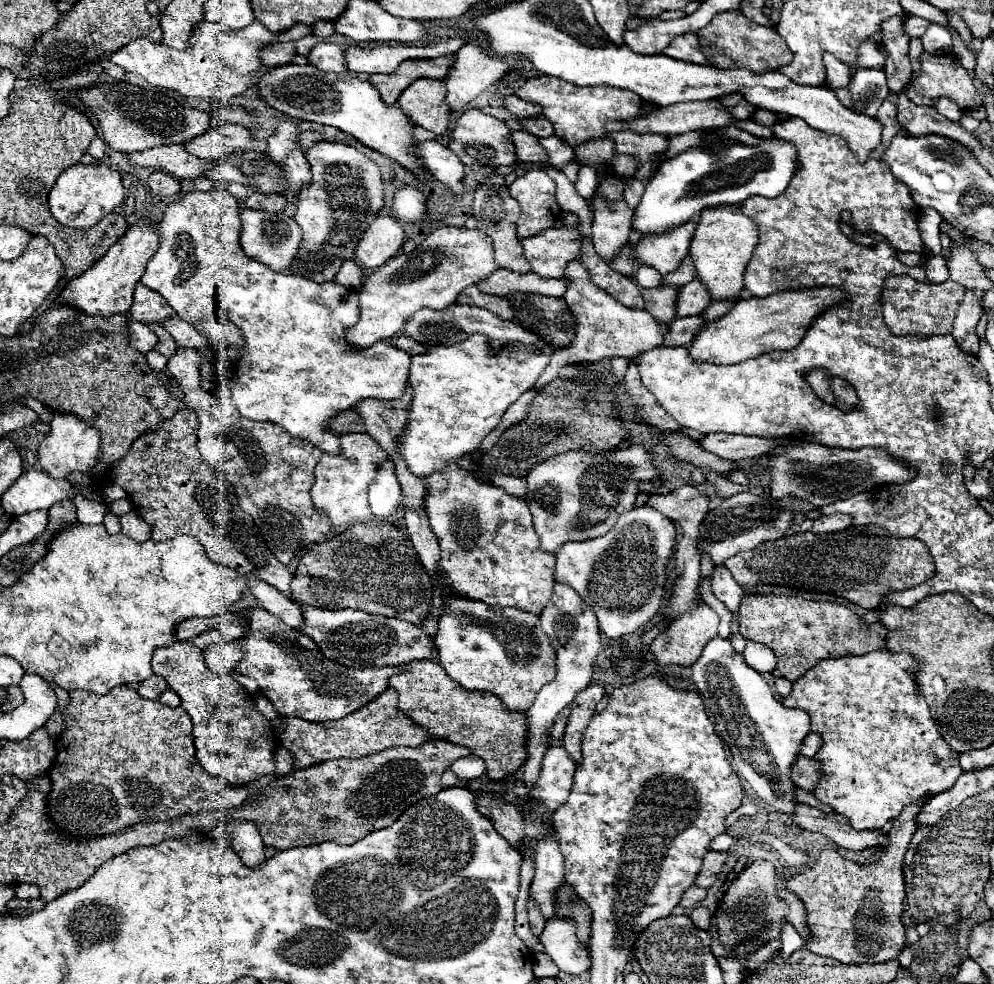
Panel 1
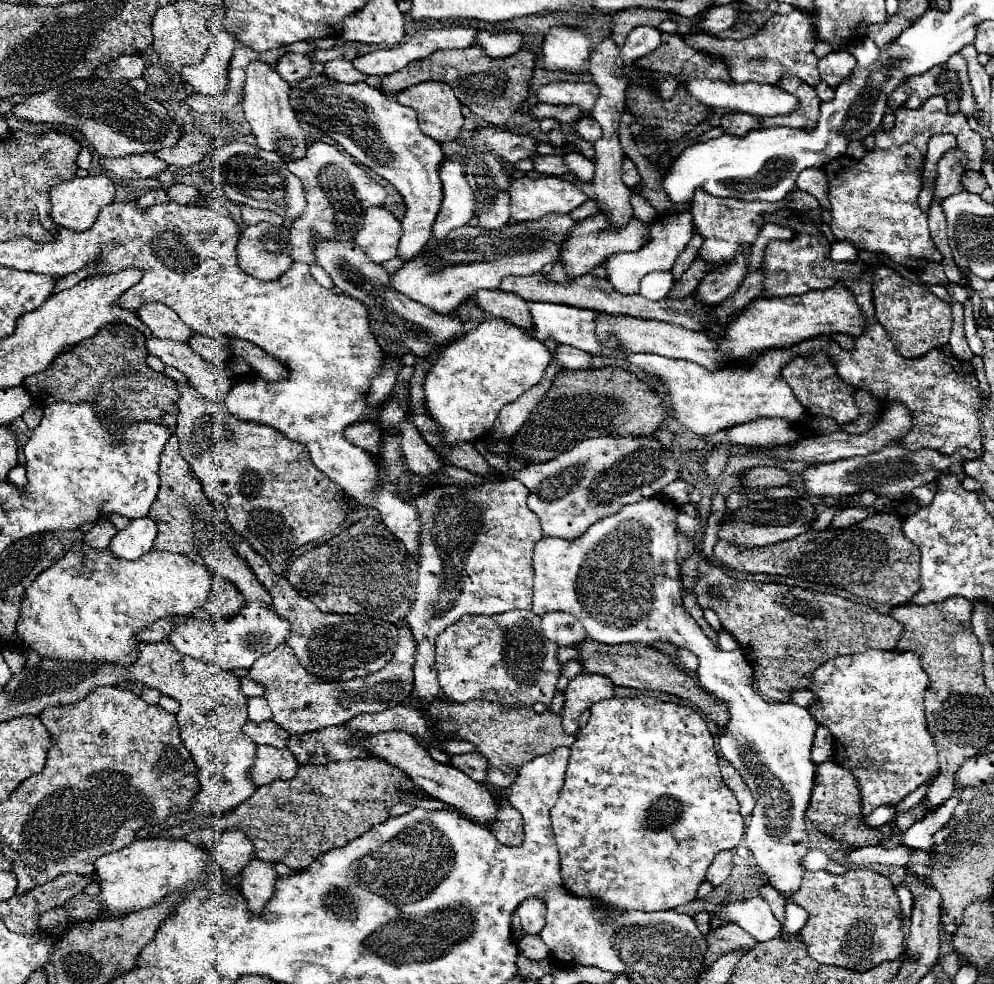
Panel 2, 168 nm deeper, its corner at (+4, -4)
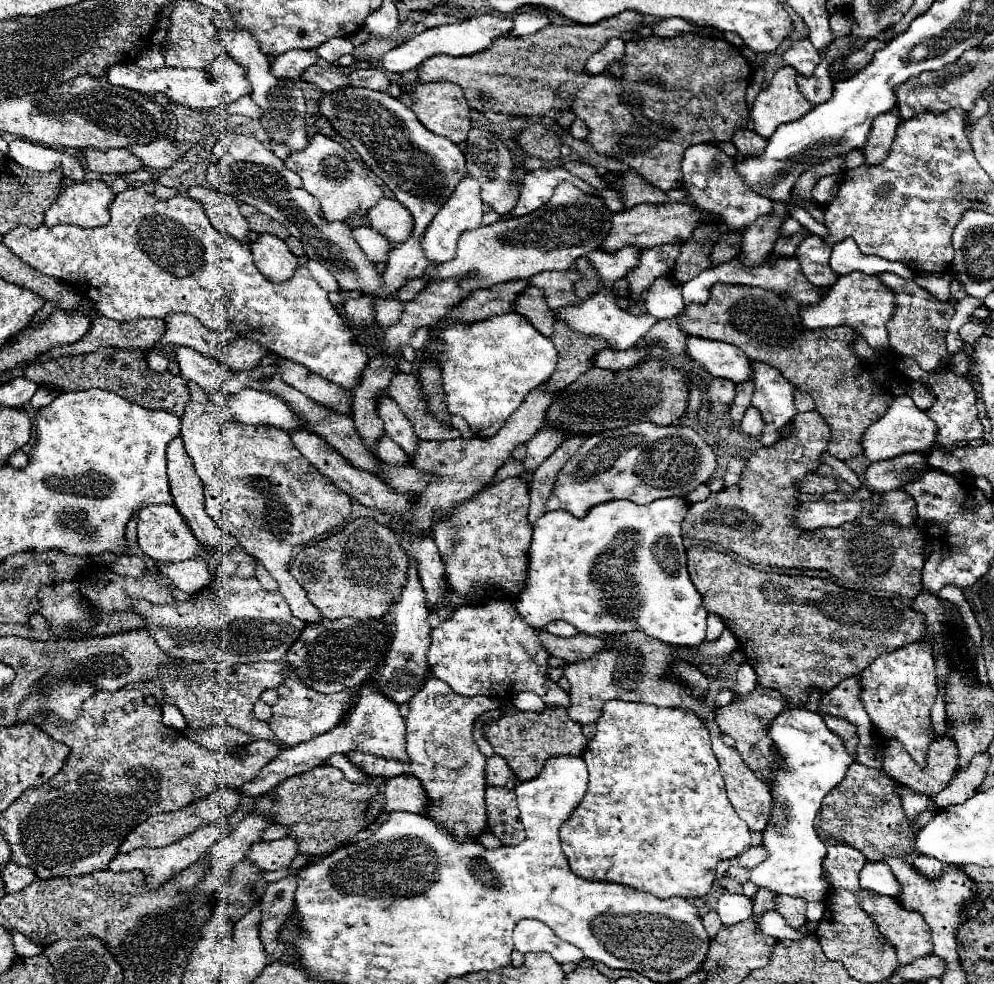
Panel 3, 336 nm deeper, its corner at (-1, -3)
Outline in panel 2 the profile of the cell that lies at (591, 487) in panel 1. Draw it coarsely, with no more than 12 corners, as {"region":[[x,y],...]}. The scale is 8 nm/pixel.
{"region":[[651,436],[589,438],[509,472],[543,536],[575,540],[659,494],[679,460]]}

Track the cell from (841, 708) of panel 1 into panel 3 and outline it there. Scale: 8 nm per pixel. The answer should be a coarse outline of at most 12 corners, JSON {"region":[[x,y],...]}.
{"region":[[932,643],[880,655],[860,675],[880,739],[924,767],[936,697]]}

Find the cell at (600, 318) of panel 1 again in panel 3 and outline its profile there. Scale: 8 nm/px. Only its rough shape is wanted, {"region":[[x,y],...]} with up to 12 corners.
{"region":[[688,337],[686,353],[714,377],[744,383],[750,359],[730,343]]}

